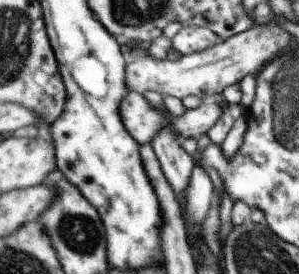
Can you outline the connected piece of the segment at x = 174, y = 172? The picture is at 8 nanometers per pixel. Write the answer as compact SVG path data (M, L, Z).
M170 126L164 127L158 137L150 143L155 151L156 157L160 162L162 171L172 187L172 191L176 193L176 199L182 207L184 213L184 191L190 183L190 174L194 169L194 159L186 153L182 148L182 140L176 135Z

